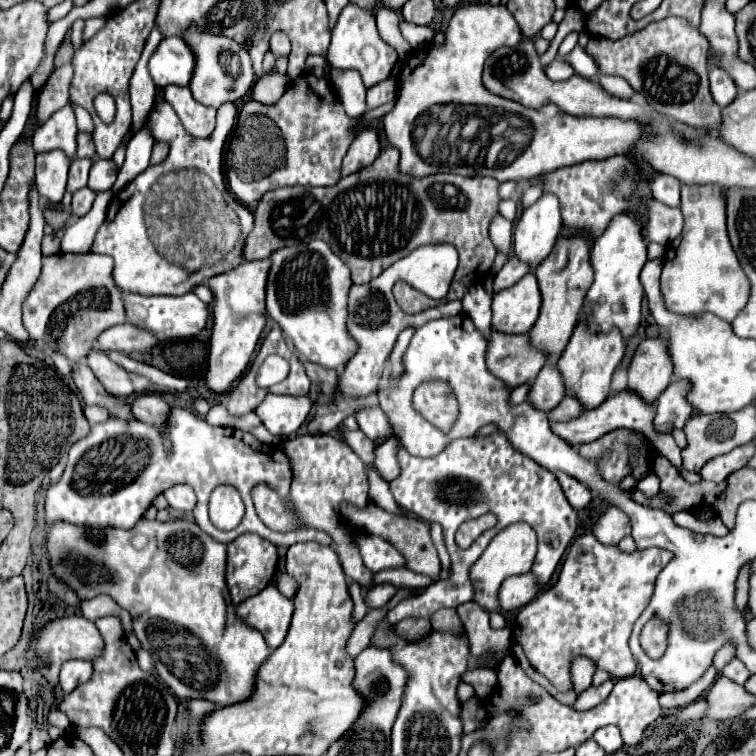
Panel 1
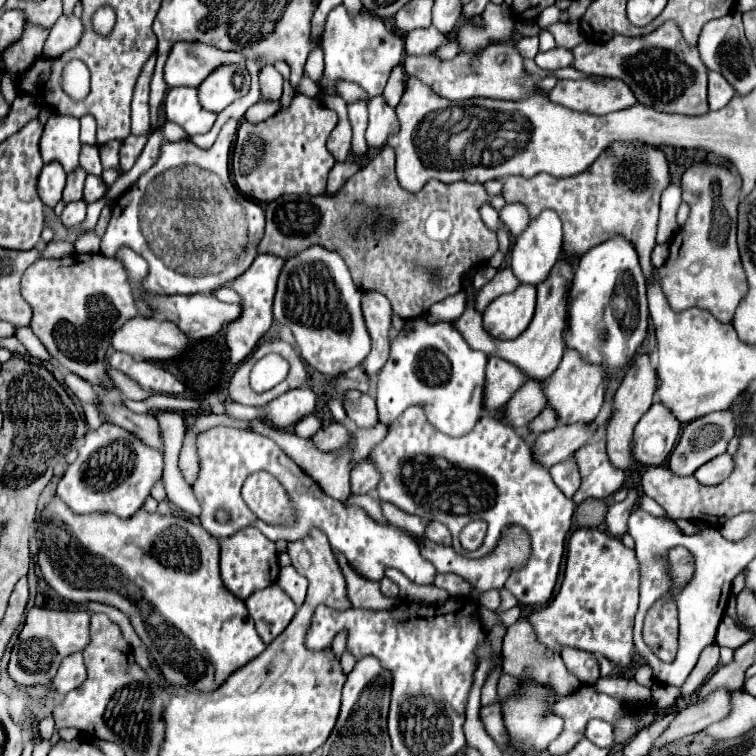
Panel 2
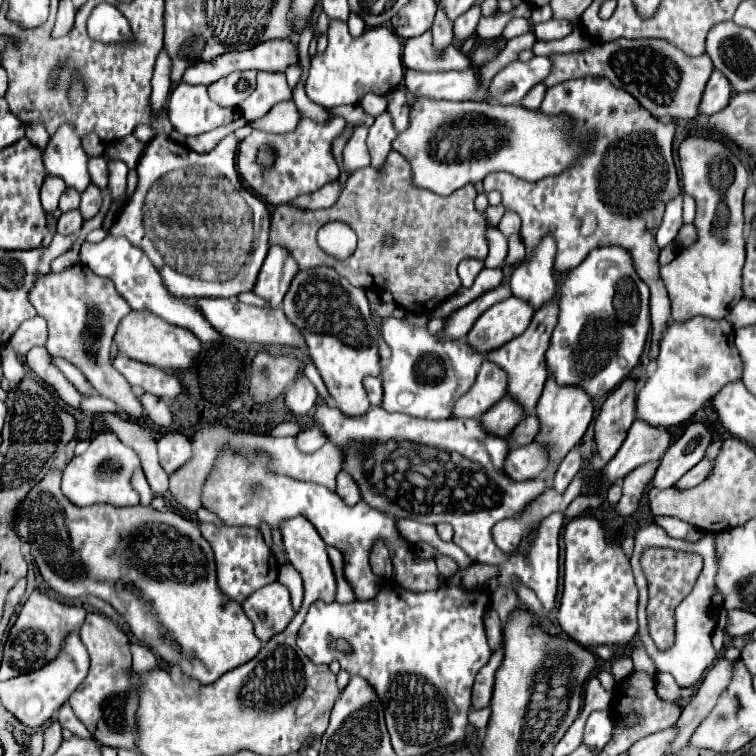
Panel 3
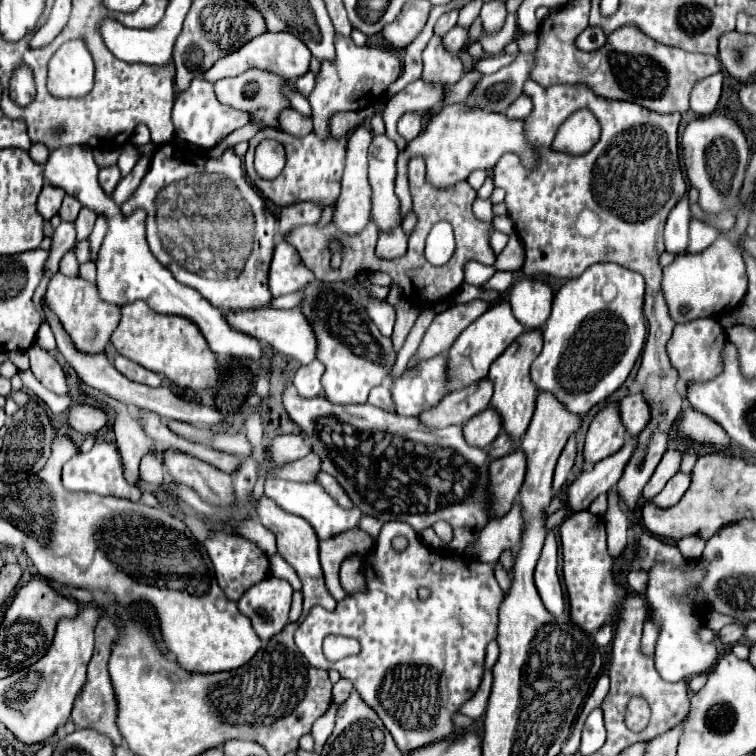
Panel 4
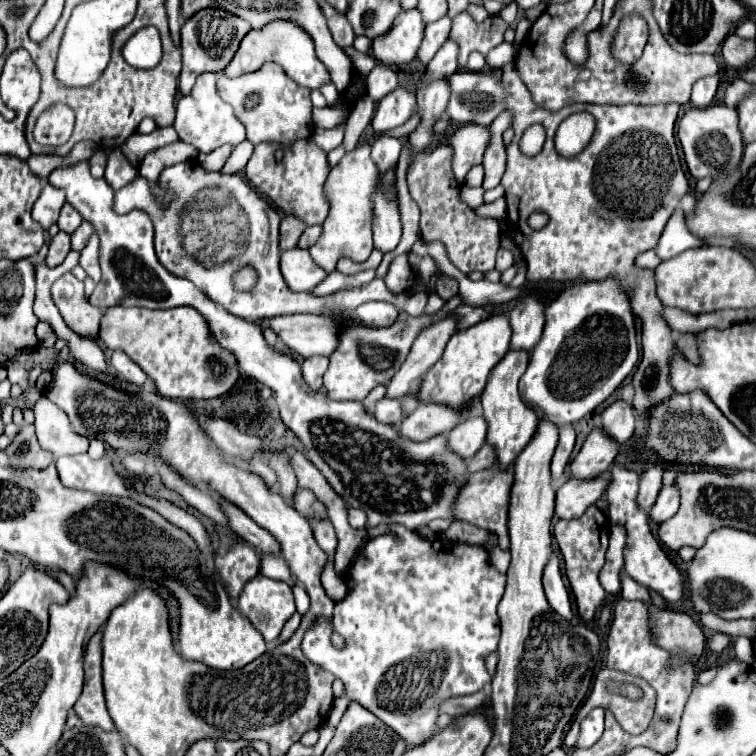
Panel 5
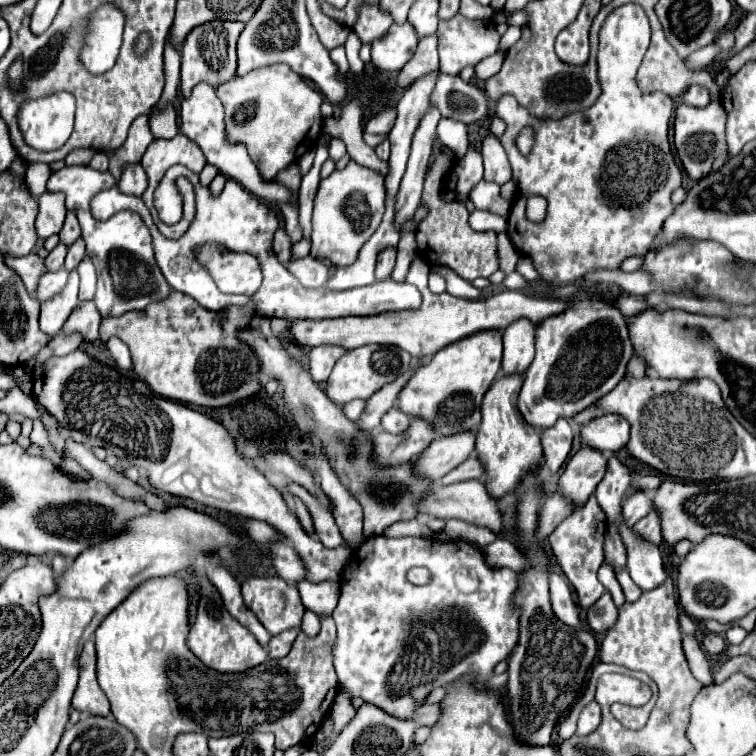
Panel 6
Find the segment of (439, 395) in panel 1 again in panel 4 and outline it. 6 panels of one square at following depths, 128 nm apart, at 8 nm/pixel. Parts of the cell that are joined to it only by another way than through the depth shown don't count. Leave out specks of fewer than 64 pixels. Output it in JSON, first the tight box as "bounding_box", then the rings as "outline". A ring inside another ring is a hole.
{"bounding_box":[282,384,564,616],"outline":[[[286,384],[282,392],[282,406],[288,412],[290,420],[298,424],[304,434],[310,438],[312,452],[320,456],[322,472],[328,472],[338,480],[348,498],[364,514],[378,518],[380,522],[400,520],[410,524],[416,532],[430,528],[438,520],[446,520],[454,528],[454,540],[448,544],[454,552],[464,552],[468,542],[474,542],[490,520],[486,512],[488,506],[488,454],[482,448],[466,444],[462,436],[462,426],[446,428],[426,428],[418,418],[404,418],[394,412],[380,410],[372,404],[350,404],[334,406],[324,396],[304,400],[296,394],[292,384]],[[548,534],[548,542],[544,544],[542,556],[536,566],[536,588],[542,596],[544,606],[550,610],[554,616],[564,614],[564,596],[562,596],[562,586],[558,578],[558,544],[556,536]]]}

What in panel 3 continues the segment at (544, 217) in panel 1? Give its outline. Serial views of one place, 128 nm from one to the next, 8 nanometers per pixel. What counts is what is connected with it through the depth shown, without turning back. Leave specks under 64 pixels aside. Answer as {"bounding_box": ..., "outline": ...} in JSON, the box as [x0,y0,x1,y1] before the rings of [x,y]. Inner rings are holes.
{"bounding_box":[510,236,556,310],"outline":[[[544,236],[530,260],[522,260],[510,278],[512,296],[528,302],[534,310],[542,308],[556,296],[554,284],[554,256],[556,242],[552,236]]]}

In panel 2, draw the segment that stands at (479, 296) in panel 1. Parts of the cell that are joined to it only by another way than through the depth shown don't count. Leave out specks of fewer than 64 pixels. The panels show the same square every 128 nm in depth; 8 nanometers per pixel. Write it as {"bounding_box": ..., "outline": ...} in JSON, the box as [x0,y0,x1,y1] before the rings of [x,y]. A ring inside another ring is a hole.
{"bounding_box":[452,258,574,382],"outline":[[[562,258],[556,264],[556,268],[552,268],[548,280],[544,284],[540,284],[540,288],[538,288],[536,314],[534,314],[530,326],[518,338],[514,338],[514,340],[498,340],[498,338],[492,338],[488,332],[484,332],[484,328],[482,328],[482,314],[474,310],[476,292],[472,290],[472,286],[466,288],[470,300],[468,300],[468,306],[466,306],[464,314],[456,322],[452,322],[452,324],[456,324],[456,330],[464,336],[464,340],[468,340],[468,344],[474,350],[484,352],[486,356],[498,356],[498,358],[502,358],[506,362],[512,362],[528,378],[544,382],[558,368],[558,364],[562,360],[562,354],[564,354],[562,332],[566,328],[566,316],[568,316],[568,312],[566,312],[566,300],[568,300],[568,288],[570,288],[572,274],[574,274],[572,262],[566,260],[566,258]]]}

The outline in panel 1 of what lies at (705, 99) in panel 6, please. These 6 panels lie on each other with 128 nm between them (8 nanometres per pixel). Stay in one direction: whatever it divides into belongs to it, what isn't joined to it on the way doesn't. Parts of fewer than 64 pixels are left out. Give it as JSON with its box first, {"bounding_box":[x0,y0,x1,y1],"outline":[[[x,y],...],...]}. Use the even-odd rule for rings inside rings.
{"bounding_box":[710,68,738,106],"outline":[[[712,68],[710,70],[710,92],[712,92],[712,98],[718,106],[728,106],[736,94],[738,94],[738,88],[734,84],[734,80],[720,68]]]}

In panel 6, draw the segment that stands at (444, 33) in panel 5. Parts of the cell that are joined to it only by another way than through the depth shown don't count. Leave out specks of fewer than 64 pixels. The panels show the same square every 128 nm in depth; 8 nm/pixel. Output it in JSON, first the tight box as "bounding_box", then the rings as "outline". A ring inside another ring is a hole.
{"bounding_box":[396,36,438,88],"outline":[[[436,36],[422,38],[418,42],[418,48],[416,48],[414,56],[410,58],[410,62],[398,72],[396,86],[408,88],[410,84],[414,84],[418,78],[426,76],[428,72],[436,72],[438,70],[438,50],[436,50],[436,46],[438,46]]]}

